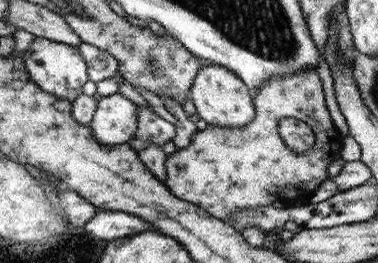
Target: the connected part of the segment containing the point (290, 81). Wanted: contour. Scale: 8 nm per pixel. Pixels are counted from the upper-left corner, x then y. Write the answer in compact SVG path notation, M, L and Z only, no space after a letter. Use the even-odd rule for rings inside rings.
M305 69L281 79L271 77L257 93L253 94L255 115L245 127L229 129L229 127L215 127L208 125L204 130L198 130L193 135L189 147L178 149L166 155L165 170L167 189L183 201L193 203L201 210L207 211L223 221L233 220L233 212L241 208L257 208L257 206L273 205L274 201L298 204L312 195L319 186L329 179L327 171L329 165L340 157L339 150L342 145L342 136L336 129L325 103L323 84L317 69ZM284 117L295 117L303 120L315 134L315 144L305 152L295 152L285 145L279 135L279 120Z

